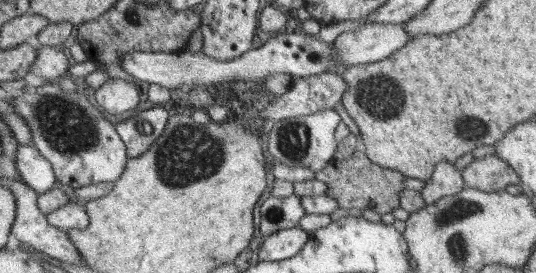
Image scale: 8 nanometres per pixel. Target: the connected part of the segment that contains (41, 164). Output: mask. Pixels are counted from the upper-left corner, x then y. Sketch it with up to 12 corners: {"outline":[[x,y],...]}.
{"outline":[[18,146],[20,180],[39,195],[54,188],[52,165],[36,146]]}

